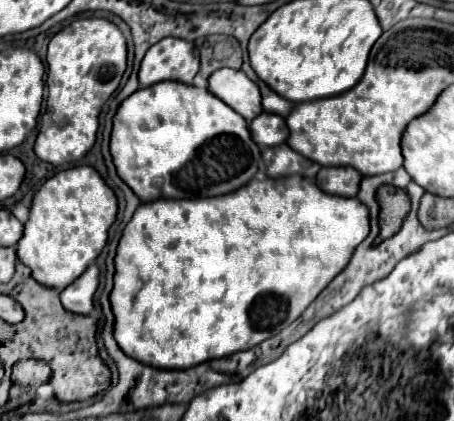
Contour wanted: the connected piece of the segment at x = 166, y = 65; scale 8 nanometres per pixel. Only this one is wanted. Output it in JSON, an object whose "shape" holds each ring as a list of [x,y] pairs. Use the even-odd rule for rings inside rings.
{"shape":[[[165,38],[153,44],[139,70],[139,84],[151,86],[163,80],[191,84],[199,72],[199,52],[193,42],[181,38]]]}

